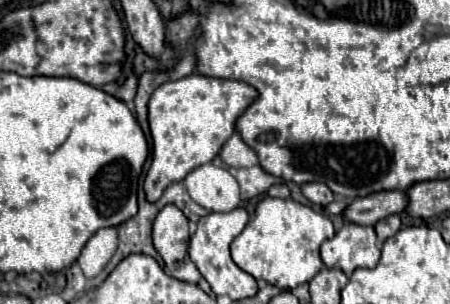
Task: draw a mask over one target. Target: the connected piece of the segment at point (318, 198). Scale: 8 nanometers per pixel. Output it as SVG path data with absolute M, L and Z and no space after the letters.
M306 183L302 185L302 193L310 203L328 205L334 201L334 193L324 183Z

